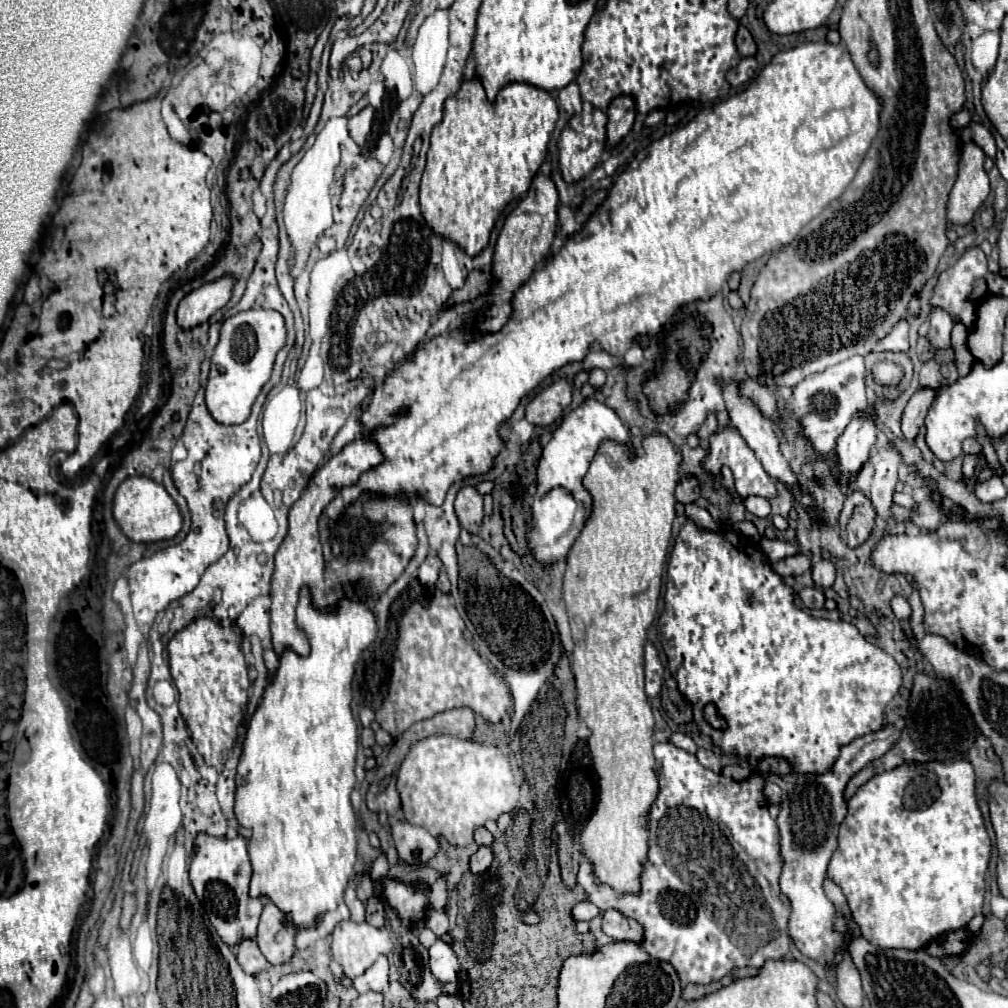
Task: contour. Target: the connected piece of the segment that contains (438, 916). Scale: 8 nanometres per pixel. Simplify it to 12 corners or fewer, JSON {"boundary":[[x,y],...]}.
{"boundary":[[429,911],[425,925],[443,935],[449,929],[445,911]]}

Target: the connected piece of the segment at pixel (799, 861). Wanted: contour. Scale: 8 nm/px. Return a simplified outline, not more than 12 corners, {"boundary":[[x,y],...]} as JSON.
{"boundary":[[895,725],[841,747],[781,801],[781,891],[799,951],[833,965],[843,935],[823,891],[843,789],[899,739]]}

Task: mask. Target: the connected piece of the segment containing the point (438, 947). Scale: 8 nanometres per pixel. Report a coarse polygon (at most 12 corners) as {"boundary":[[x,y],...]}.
{"boundary":[[441,939],[429,947],[431,973],[455,983],[457,955]]}

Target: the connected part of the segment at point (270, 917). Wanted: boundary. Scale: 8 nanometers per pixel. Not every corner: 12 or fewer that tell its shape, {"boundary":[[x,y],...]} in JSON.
{"boundary":[[267,901],[257,945],[273,965],[295,955],[297,929]]}

